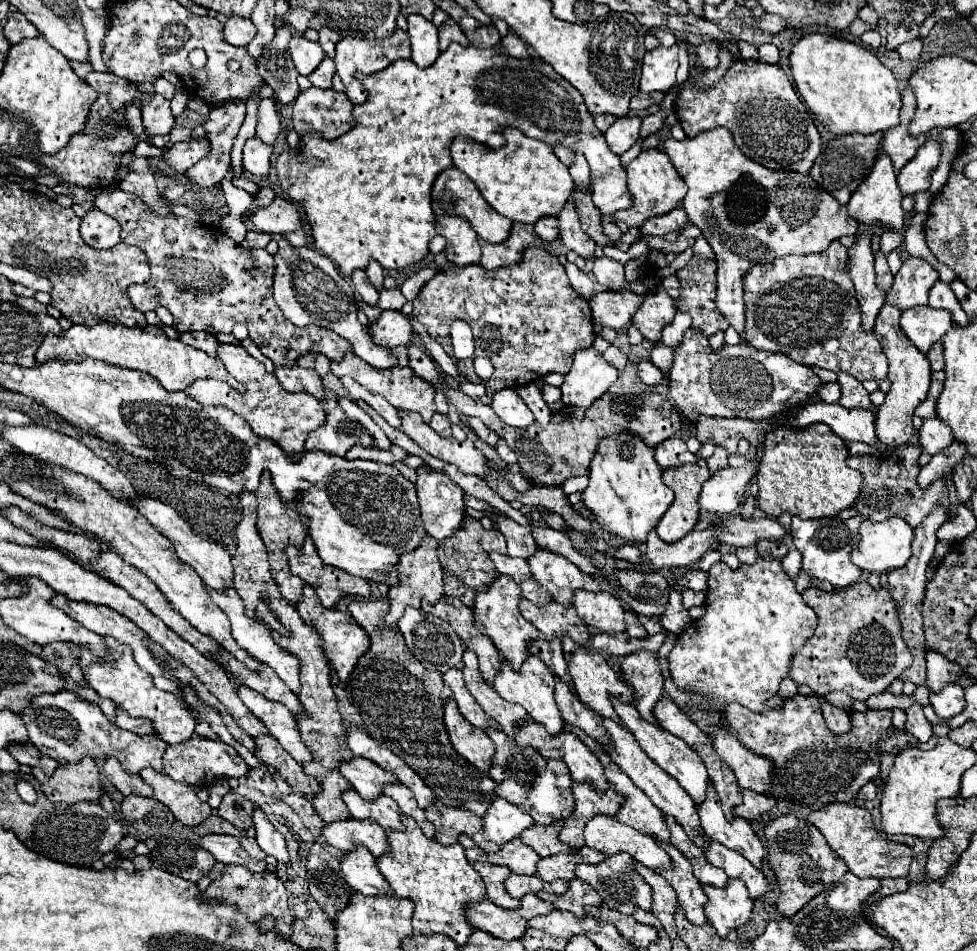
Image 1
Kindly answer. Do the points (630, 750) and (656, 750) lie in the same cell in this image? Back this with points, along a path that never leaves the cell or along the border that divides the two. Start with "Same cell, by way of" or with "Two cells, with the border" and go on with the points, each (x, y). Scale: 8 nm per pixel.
Two cells, with the border (622, 723), (633, 732), (639, 746), (646, 752), (646, 755), (654, 763), (657, 763), (658, 767), (663, 768), (667, 774), (673, 776), (696, 803)

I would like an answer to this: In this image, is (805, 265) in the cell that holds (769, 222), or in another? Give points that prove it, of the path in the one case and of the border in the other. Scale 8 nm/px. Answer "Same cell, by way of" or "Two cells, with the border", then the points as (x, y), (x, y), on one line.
Two cells, with the border (745, 317), (743, 278), (755, 264), (773, 262), (773, 260), (783, 256), (818, 254), (827, 250), (831, 242), (839, 239)

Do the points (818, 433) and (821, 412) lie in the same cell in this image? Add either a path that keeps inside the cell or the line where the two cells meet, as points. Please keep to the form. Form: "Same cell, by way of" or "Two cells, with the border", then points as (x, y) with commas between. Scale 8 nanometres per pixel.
Two cells, with the border (785, 424), (795, 428), (806, 428), (816, 423), (823, 423), (829, 426), (846, 443)

